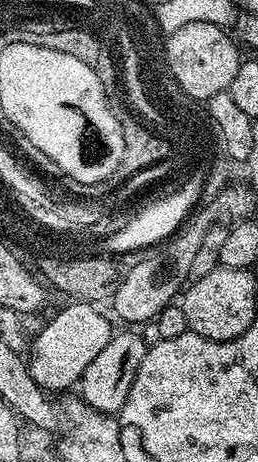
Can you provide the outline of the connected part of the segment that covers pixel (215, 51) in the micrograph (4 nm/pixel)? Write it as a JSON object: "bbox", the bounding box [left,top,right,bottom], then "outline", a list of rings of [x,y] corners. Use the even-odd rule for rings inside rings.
{"bbox":[165,22,241,102],"outline":[[[189,22],[189,26],[181,26],[181,30],[166,37],[165,47],[169,76],[179,84],[184,94],[198,102],[206,102],[213,98],[213,94],[225,92],[229,82],[233,82],[233,74],[237,74],[241,59],[240,45],[233,39],[232,33],[209,22]]]}

